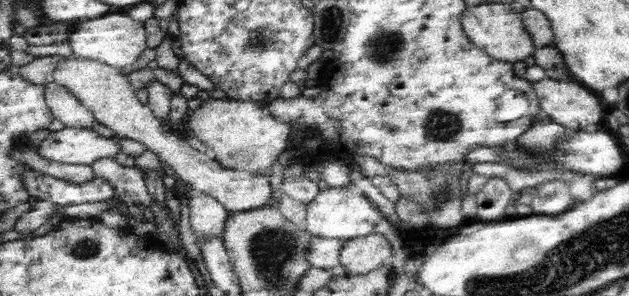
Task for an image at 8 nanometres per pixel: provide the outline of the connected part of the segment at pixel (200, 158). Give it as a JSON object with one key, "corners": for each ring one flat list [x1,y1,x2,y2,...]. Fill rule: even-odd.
{"corners":[[62,57,54,67,53,80,74,94,94,114,96,123,108,127,116,138,136,140,157,154,160,163,173,172,179,183,190,185,193,192,215,197,230,213,247,212,266,206,279,209,282,192,272,189,268,177,226,169,210,153,193,149,184,140,165,131,162,120,156,117,152,108,138,100,128,73,122,75,122,67,112,67,101,61,80,57]]}

